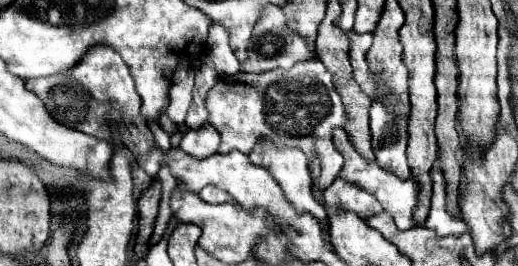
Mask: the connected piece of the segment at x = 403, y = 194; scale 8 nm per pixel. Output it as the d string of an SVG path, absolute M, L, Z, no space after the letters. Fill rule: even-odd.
M338 127L338 131L334 131L334 147L338 147L338 151L342 153L342 157L346 159L346 163L342 167L342 179L346 179L346 181L350 181L350 183L354 183L358 187L362 187L364 191L370 191L380 201L382 209L394 219L394 223L396 223L398 229L410 229L410 227L416 225L414 219L412 219L412 215L414 215L414 209L418 205L418 183L412 177L406 179L406 181L402 181L394 173L380 169L376 165L376 161L368 163L366 159L362 159L356 153L356 149L352 147L346 131L340 129L340 127Z

